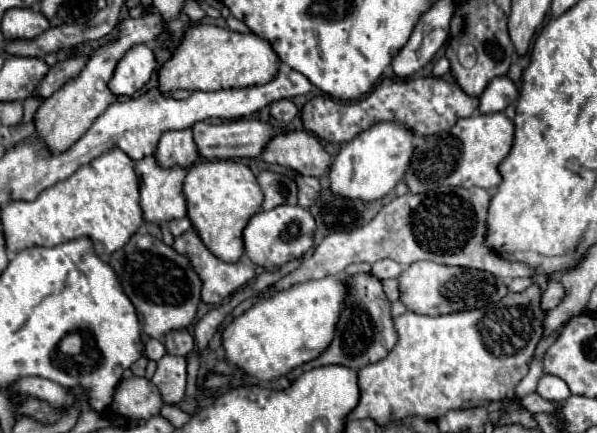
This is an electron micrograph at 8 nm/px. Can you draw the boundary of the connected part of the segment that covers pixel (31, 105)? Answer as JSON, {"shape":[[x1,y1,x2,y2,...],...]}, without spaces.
{"shape":[[31,97,31,99,27,99,25,103,23,103,23,119,21,119,21,123,29,123,33,117,35,117,35,113,37,113,37,109,39,109,39,105,41,105,41,101,39,99,35,99,35,97]]}

